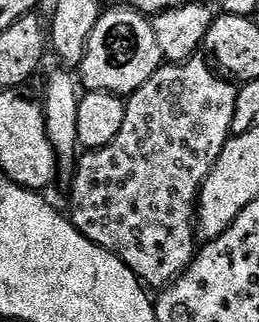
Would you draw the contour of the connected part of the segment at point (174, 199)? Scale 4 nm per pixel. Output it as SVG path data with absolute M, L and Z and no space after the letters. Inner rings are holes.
M193 58L182 64L161 63L160 69L154 73L147 82L126 100L126 118L122 122L122 130L118 130L118 138L114 138L112 144L104 148L93 148L85 151L76 161L76 173L72 175L70 187L72 187L72 212L70 219L72 225L91 242L102 246L114 258L121 260L124 265L140 279L140 283L152 290L163 290L184 272L184 269L192 265L192 259L198 251L198 201L200 199L200 187L204 179L210 174L214 162L222 154L226 142L230 138L232 123L234 122L234 102L238 91L237 85L231 79L225 78L219 71L214 70L213 65L207 59Z

